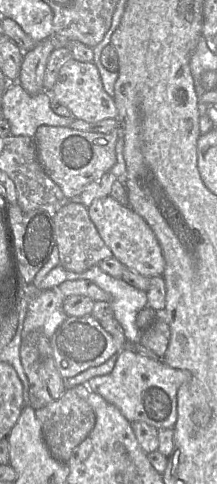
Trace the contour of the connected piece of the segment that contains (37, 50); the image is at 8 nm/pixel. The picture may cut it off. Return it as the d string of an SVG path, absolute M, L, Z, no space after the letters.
M50 39L39 42L23 57L20 71L21 86L31 95L43 91L46 66L54 45Z

